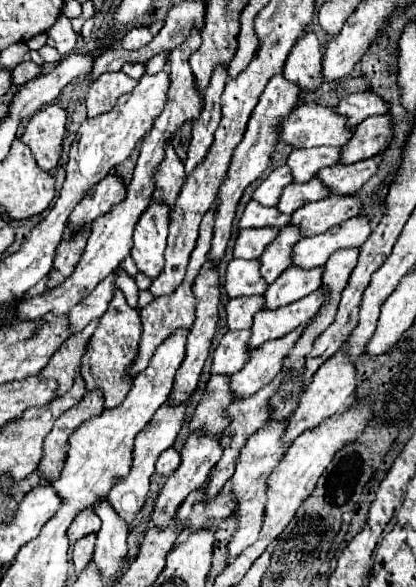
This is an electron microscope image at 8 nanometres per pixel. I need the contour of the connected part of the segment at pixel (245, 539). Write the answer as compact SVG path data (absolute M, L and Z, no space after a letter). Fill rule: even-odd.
M287 419L285 421L267 421L255 435L249 437L245 447L241 449L235 475L229 481L231 491L237 495L235 513L239 515L239 529L227 547L229 559L235 559L243 549L247 549L251 543L255 543L259 537L263 517L265 517L267 481L269 481L277 461L281 461L281 457L285 457L285 453L287 453L287 445L281 445L281 433L285 433L285 425L287 425Z

